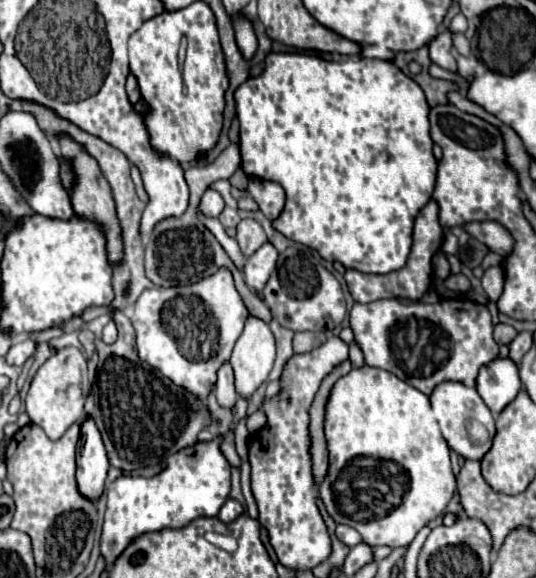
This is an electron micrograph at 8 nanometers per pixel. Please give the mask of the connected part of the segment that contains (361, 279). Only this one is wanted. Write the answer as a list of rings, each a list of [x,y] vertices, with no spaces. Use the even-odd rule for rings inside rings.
[[[431,199],[421,213],[415,219],[415,227],[413,227],[413,247],[409,253],[409,259],[405,263],[403,269],[393,271],[393,273],[385,273],[385,275],[371,275],[371,273],[361,273],[355,269],[347,269],[345,273],[345,281],[349,287],[351,297],[357,303],[371,303],[377,299],[387,299],[387,297],[409,297],[409,299],[421,299],[423,293],[429,289],[431,283],[431,259],[433,255],[439,251],[443,243],[443,227],[439,225],[439,207],[437,203]]]

